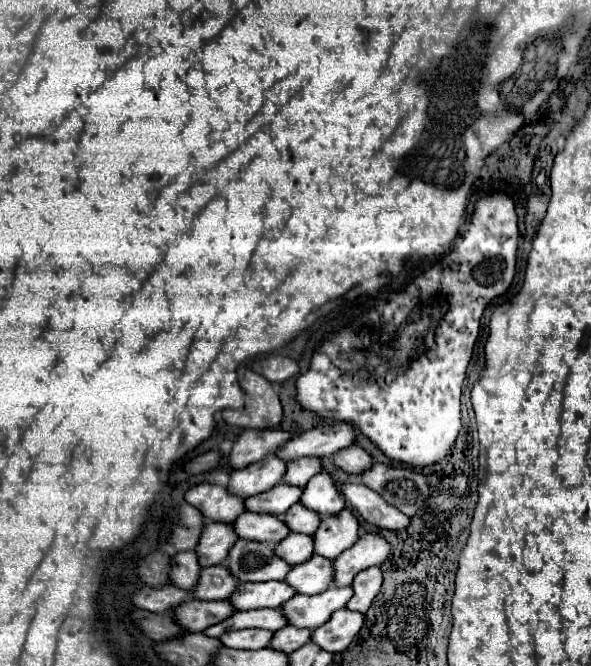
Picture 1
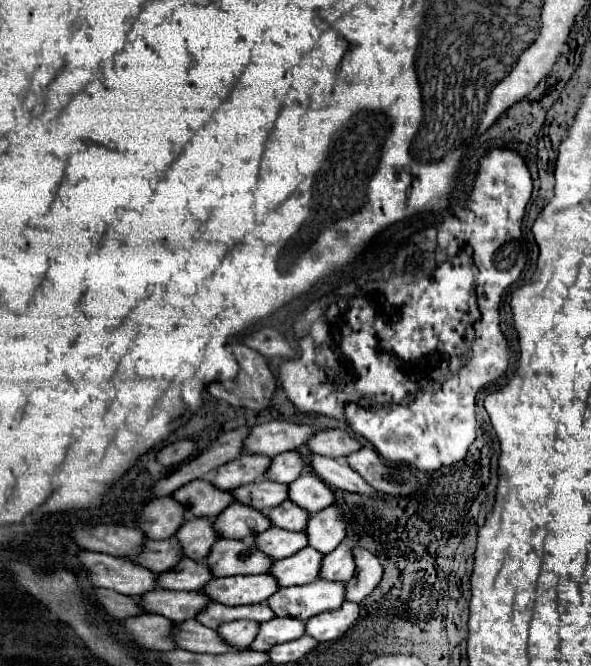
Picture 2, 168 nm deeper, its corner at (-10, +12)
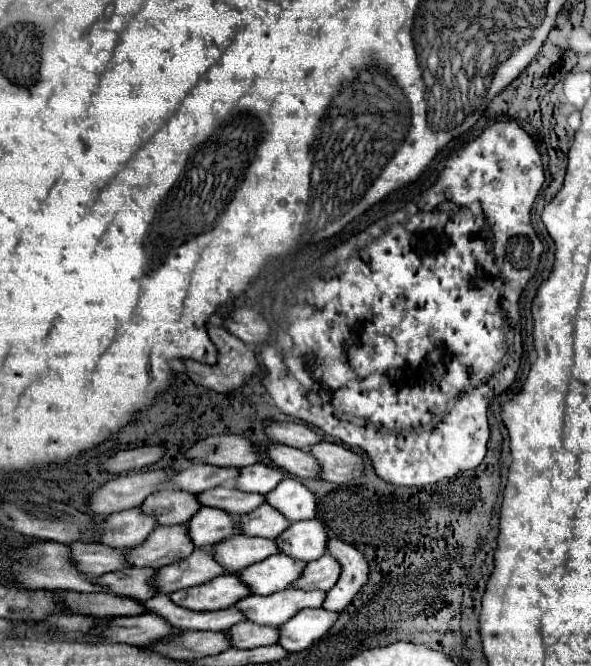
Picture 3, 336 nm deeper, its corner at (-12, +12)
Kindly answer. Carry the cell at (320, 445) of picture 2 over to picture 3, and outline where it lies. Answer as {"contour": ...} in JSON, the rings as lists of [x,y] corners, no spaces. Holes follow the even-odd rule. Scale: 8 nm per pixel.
{"contour":[[[274,422],[270,428],[266,428],[266,434],[286,446],[294,446],[300,450],[308,450],[314,444],[322,442],[322,436],[318,436],[314,430],[302,424],[292,424],[292,422]]]}

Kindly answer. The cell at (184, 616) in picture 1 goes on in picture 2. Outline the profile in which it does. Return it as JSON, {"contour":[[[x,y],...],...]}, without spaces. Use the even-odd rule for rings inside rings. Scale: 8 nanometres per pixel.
{"contour":[[[150,590],[140,596],[140,606],[148,614],[158,614],[164,618],[172,618],[174,622],[182,622],[194,618],[202,606],[210,600],[204,594],[196,592],[170,592],[170,590]]]}

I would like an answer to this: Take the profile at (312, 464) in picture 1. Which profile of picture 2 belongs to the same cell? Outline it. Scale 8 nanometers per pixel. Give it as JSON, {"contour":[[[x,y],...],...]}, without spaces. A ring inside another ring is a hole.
{"contour":[[[282,452],[272,458],[264,478],[278,484],[290,484],[294,482],[294,478],[298,478],[298,474],[302,472],[302,466],[304,464],[298,452]]]}

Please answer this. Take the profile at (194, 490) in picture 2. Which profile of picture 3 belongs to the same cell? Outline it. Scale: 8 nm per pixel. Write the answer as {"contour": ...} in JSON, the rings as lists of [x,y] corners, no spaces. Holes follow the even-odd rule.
{"contour":[[[164,488],[148,496],[140,508],[148,510],[150,514],[156,514],[156,518],[160,518],[160,524],[170,526],[170,524],[188,522],[202,508],[202,504],[198,496],[192,492]]]}

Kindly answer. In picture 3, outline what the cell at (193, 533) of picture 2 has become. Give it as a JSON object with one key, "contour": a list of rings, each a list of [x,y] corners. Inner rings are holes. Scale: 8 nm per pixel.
{"contour":[[[186,524],[176,526],[158,526],[148,542],[130,550],[128,558],[134,566],[152,566],[162,568],[182,558],[188,558],[194,552],[194,542],[188,536]]]}

